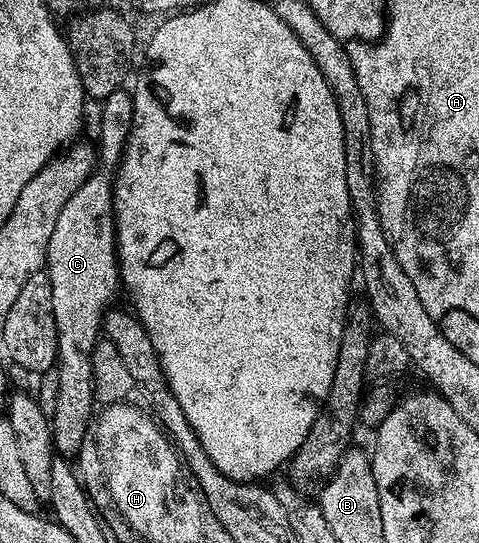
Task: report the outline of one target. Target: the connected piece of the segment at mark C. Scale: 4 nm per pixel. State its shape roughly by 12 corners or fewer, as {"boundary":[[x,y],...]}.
{"boundary":[[102,98],[97,165],[49,238],[60,458],[95,408],[91,353],[121,293],[115,182],[133,127]]}

